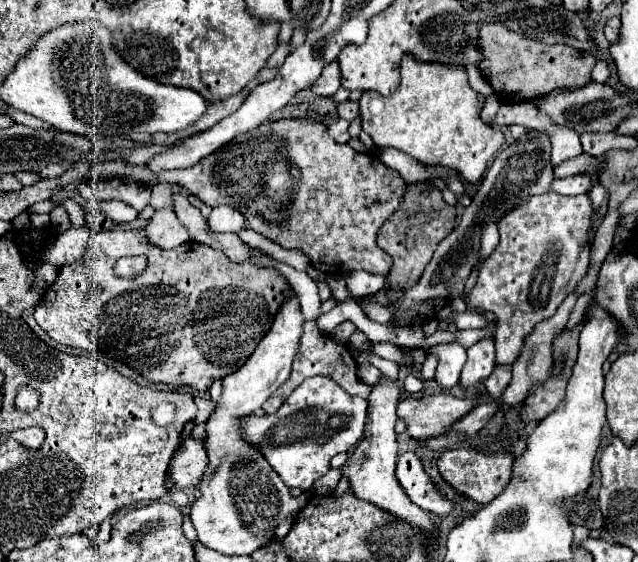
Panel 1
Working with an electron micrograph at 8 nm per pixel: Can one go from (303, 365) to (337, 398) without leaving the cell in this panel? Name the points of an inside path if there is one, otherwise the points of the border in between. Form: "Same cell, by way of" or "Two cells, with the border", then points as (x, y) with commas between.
Two cells, with the border (266, 413), (270, 415), (278, 411), (279, 407), (286, 401), (286, 398), (306, 378), (311, 378), (312, 376), (332, 378), (350, 396), (367, 399)

